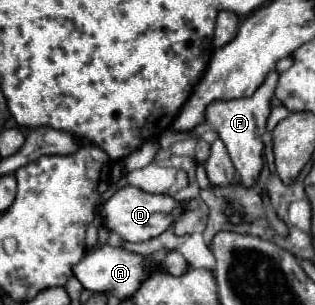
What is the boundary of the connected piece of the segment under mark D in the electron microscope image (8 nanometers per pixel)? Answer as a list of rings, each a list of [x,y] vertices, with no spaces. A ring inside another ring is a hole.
[[[127,185],[127,187],[119,189],[99,211],[103,213],[105,225],[109,227],[111,233],[117,233],[123,241],[137,243],[137,241],[155,239],[157,235],[161,235],[163,231],[167,231],[173,225],[175,217],[183,211],[183,207],[171,195],[145,193],[145,191],[137,189],[137,187]]]

